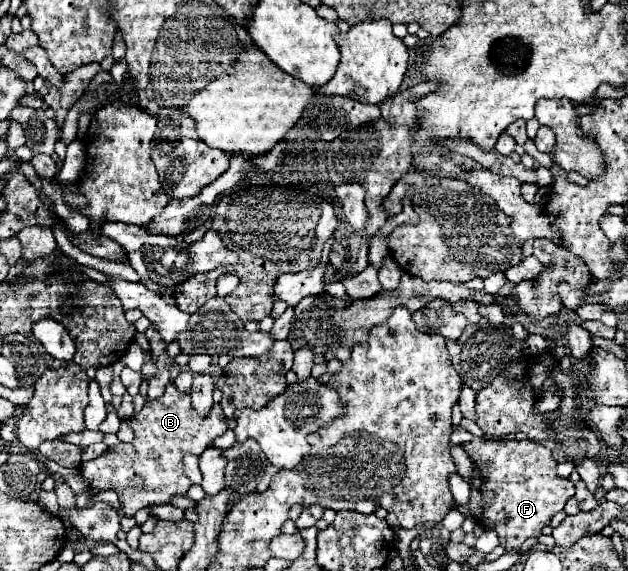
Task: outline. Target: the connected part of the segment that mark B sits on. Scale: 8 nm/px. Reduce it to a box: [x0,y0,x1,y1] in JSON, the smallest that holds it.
[79,382,227,516]

